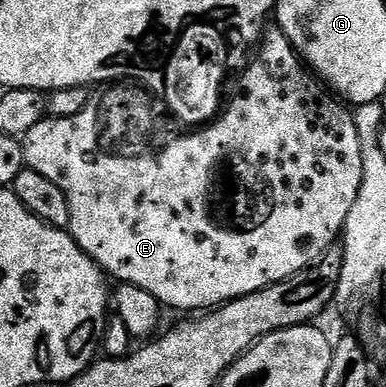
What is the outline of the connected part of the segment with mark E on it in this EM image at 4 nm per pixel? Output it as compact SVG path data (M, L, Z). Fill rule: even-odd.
M278 28L271 29L263 31L260 53L250 64L250 68L245 70L244 79L240 81L239 93L228 103L218 122L211 125L207 134L174 140L166 148L165 154L152 162L119 162L116 158L104 158L104 154L96 150L96 134L92 131L92 121L96 119L96 113L94 108L86 104L81 105L77 114L56 116L60 118L45 117L43 122L34 124L34 128L30 128L30 132L22 139L27 169L42 172L46 180L54 180L54 184L62 188L70 204L70 220L66 229L78 244L78 248L89 254L100 265L105 275L113 279L116 277L117 283L129 282L138 288L146 288L150 296L160 301L161 307L173 306L176 310L207 312L223 303L231 302L233 298L265 290L267 286L278 284L302 272L333 249L335 242L332 241L341 237L346 216L350 216L350 208L354 208L354 200L358 200L358 192L362 188L362 148L353 111L343 101L333 97L313 77L309 67L302 61L284 33Z

